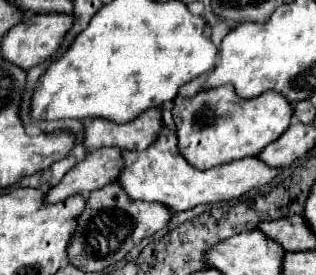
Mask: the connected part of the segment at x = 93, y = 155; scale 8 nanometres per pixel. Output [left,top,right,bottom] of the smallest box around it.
[46,148,124,202]

